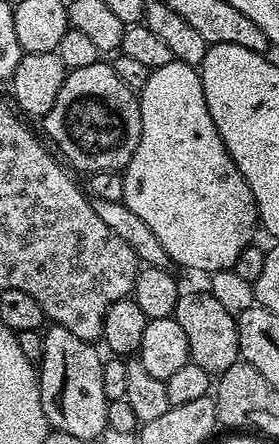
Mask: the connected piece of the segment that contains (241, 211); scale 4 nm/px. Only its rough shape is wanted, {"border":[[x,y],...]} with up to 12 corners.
{"border":[[176,60],[140,91],[122,201],[174,265],[233,270],[258,208]]}

